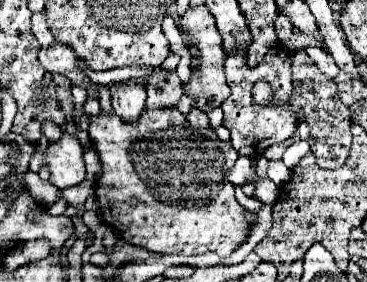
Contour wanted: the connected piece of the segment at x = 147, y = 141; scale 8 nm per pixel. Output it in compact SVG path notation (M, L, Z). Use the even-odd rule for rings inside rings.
M156 109L156 111L144 111L138 121L134 123L124 123L120 121L116 115L96 115L96 117L90 117L92 123L90 123L90 139L92 143L96 145L98 153L100 153L100 163L102 163L102 175L96 183L96 197L100 201L100 215L102 219L128 243L132 245L140 245L148 251L154 251L154 253L182 253L182 255L202 255L202 253L208 253L208 251L214 251L218 253L220 257L228 257L230 253L234 253L244 241L246 237L250 235L250 231L254 229L256 225L256 215L252 211L246 211L234 197L234 185L228 181L228 173L230 169L234 167L236 159L238 159L238 151L230 145L230 143L224 143L218 139L218 135L212 131L212 129L194 129L186 117L178 111L178 109ZM188 179L224 179L222 183L194 183L194 181L188 181Z

